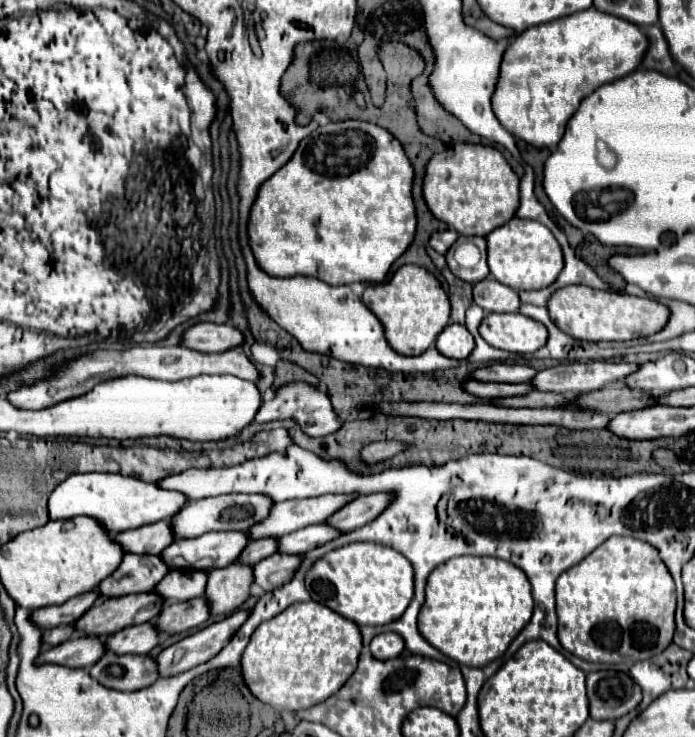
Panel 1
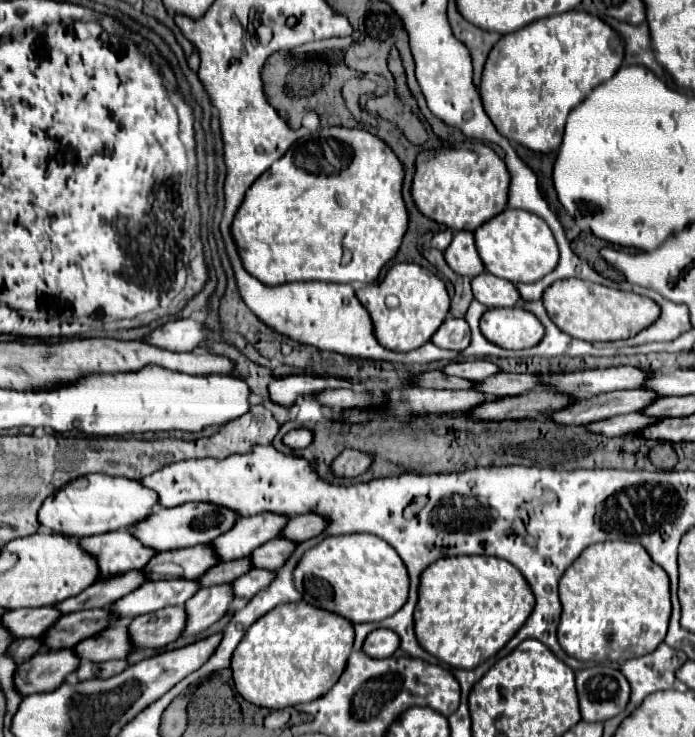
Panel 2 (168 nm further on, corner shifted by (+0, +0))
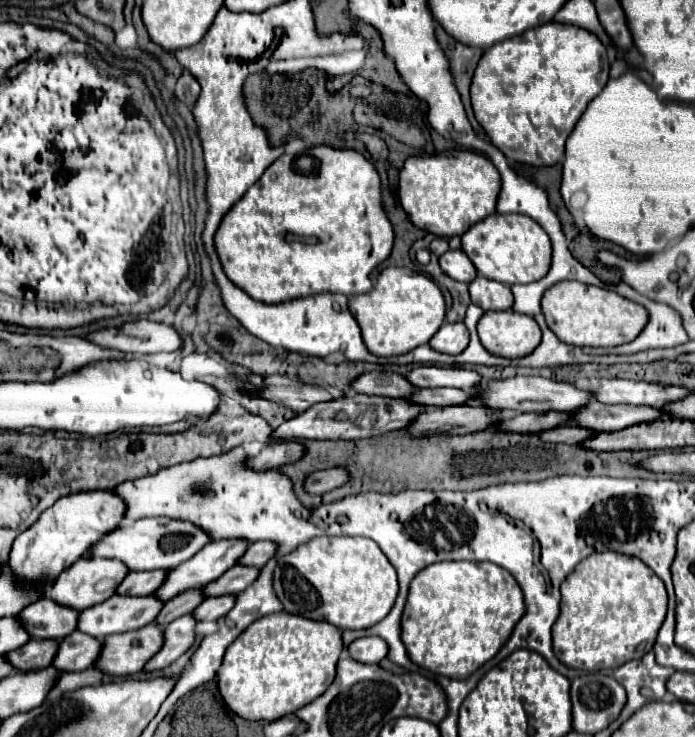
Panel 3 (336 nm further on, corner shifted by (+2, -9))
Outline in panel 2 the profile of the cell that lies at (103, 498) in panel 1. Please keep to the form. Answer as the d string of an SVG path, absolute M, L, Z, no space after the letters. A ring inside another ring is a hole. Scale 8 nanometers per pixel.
M87 474L71 480L61 490L57 490L57 494L45 498L39 510L39 522L47 530L65 532L71 538L85 538L131 528L143 522L151 514L155 504L159 504L157 492L141 486L141 482L137 480L107 474Z

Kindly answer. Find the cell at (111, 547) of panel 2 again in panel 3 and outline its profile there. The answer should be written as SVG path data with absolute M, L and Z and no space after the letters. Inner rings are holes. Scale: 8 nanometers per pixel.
M79 559L77 563L73 563L73 567L69 567L69 571L63 571L57 577L57 583L53 583L49 597L65 607L71 607L75 611L83 611L87 607L93 607L105 599L109 599L117 585L121 583L121 579L127 575L129 571L125 569L125 565L121 561L115 559Z

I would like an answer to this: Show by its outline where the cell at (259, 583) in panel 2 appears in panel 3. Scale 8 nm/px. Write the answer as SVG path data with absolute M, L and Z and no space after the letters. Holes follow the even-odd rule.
M213 597L213 599L205 599L201 605L195 607L193 617L195 621L215 621L221 615L225 615L225 611L229 611L233 607L233 597Z

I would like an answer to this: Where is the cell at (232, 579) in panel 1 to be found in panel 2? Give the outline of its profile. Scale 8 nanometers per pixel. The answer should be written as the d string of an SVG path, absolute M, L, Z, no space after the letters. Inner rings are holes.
M217 584L217 586L201 588L199 594L195 594L191 598L191 602L185 602L187 630L183 630L183 638L195 636L195 634L207 630L217 620L221 620L227 614L233 598L235 598L235 594L233 594L231 584Z

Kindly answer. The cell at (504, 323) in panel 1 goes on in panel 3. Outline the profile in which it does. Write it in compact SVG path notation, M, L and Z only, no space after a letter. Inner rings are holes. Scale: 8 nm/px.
M487 311L477 325L479 339L489 353L499 357L525 357L541 341L533 317L515 311Z

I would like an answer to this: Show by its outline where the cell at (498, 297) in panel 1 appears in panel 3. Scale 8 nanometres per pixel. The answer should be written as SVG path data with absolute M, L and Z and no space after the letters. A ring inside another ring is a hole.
M477 275L469 283L471 301L479 305L483 311L505 311L513 307L513 293L507 285L485 279L483 275Z

